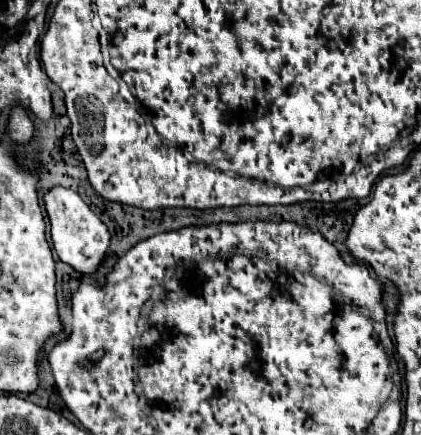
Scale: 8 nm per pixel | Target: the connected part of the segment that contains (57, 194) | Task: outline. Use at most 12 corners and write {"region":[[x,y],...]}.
{"region":[[70,188],[44,198],[58,258],[92,274],[108,228]]}

